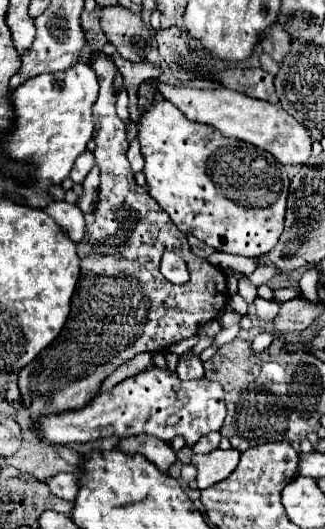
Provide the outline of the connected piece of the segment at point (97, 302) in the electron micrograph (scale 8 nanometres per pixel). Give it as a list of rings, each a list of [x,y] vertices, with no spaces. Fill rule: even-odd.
[[[93,52],[89,58],[89,66],[95,70],[99,78],[99,96],[97,102],[93,104],[93,114],[97,120],[95,138],[93,138],[97,144],[95,164],[101,170],[99,202],[93,212],[95,222],[85,228],[85,236],[77,244],[77,254],[81,258],[81,278],[77,282],[77,290],[71,300],[71,314],[65,322],[65,328],[61,330],[63,336],[69,336],[71,340],[59,340],[57,336],[57,340],[45,348],[45,354],[41,352],[31,364],[21,368],[19,372],[21,400],[33,420],[37,420],[41,414],[53,414],[53,412],[75,410],[85,406],[97,394],[101,382],[115,368],[119,368],[139,352],[155,352],[173,342],[195,336],[199,326],[215,320],[219,308],[225,306],[227,302],[225,274],[217,266],[195,256],[187,244],[185,234],[169,220],[169,216],[165,216],[165,212],[161,212],[161,206],[149,196],[147,188],[135,184],[131,166],[125,156],[129,148],[125,136],[125,124],[115,112],[117,94],[113,88],[113,80],[117,76],[117,66],[103,52]],[[167,250],[173,250],[177,256],[185,260],[191,274],[189,282],[175,286],[163,278],[163,274],[159,272],[159,264],[163,252]]]

